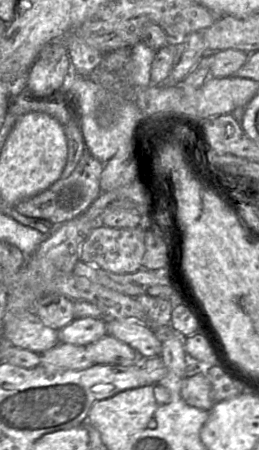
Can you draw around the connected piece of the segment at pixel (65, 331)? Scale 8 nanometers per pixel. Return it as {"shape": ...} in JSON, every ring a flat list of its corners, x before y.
{"shape":[[104,317,75,318,58,330,59,341,60,343,86,346,107,334,106,322]]}

